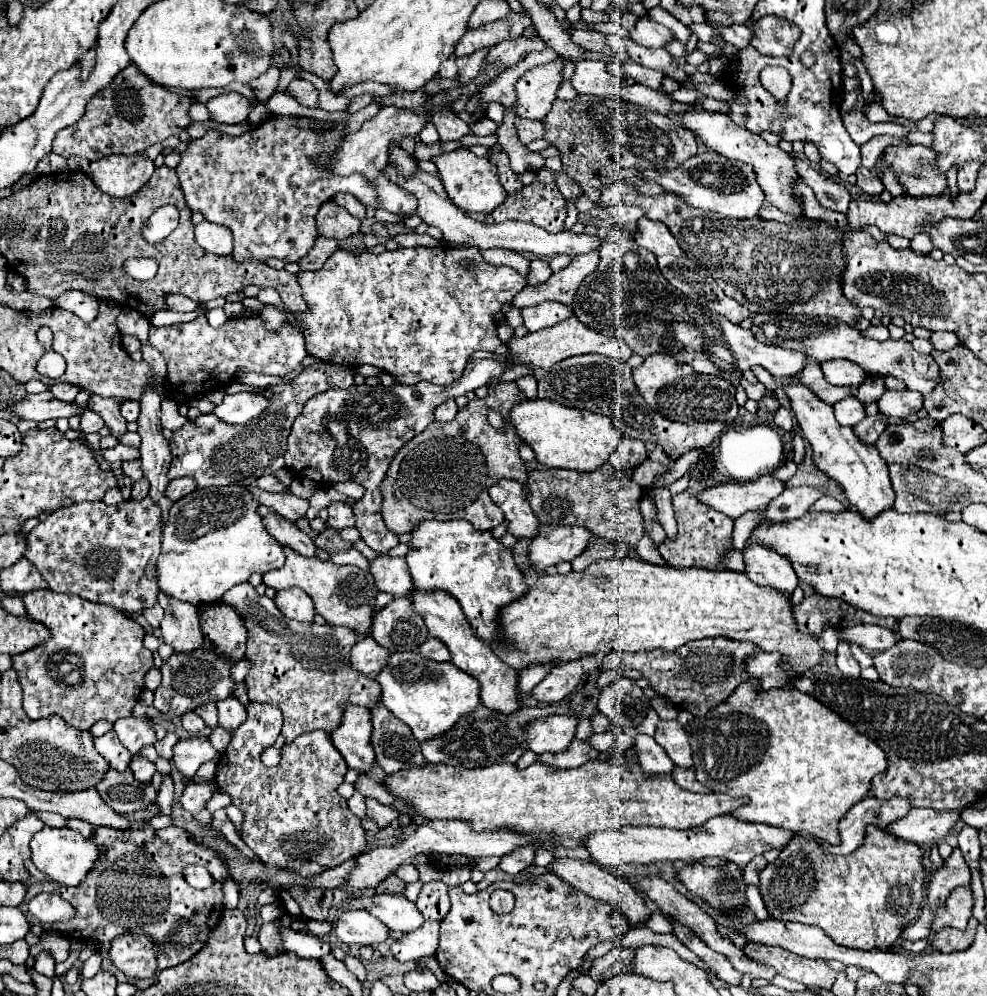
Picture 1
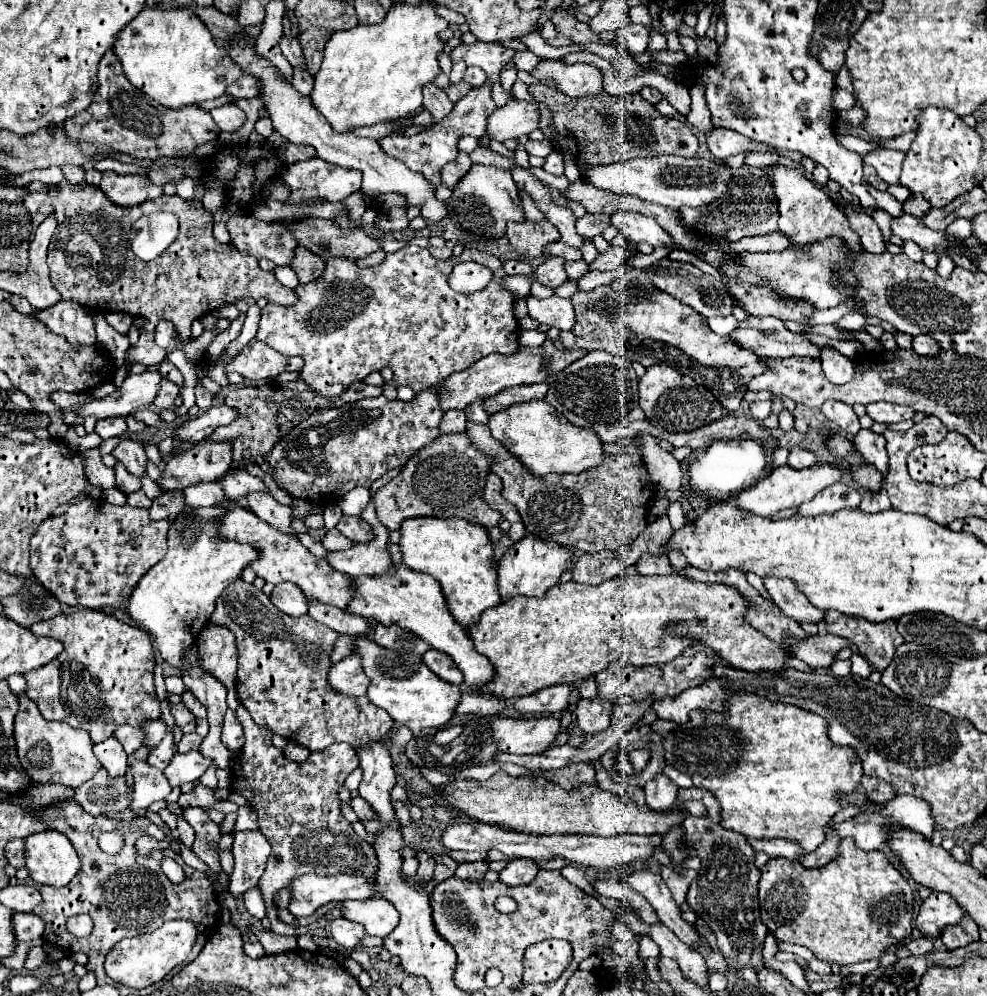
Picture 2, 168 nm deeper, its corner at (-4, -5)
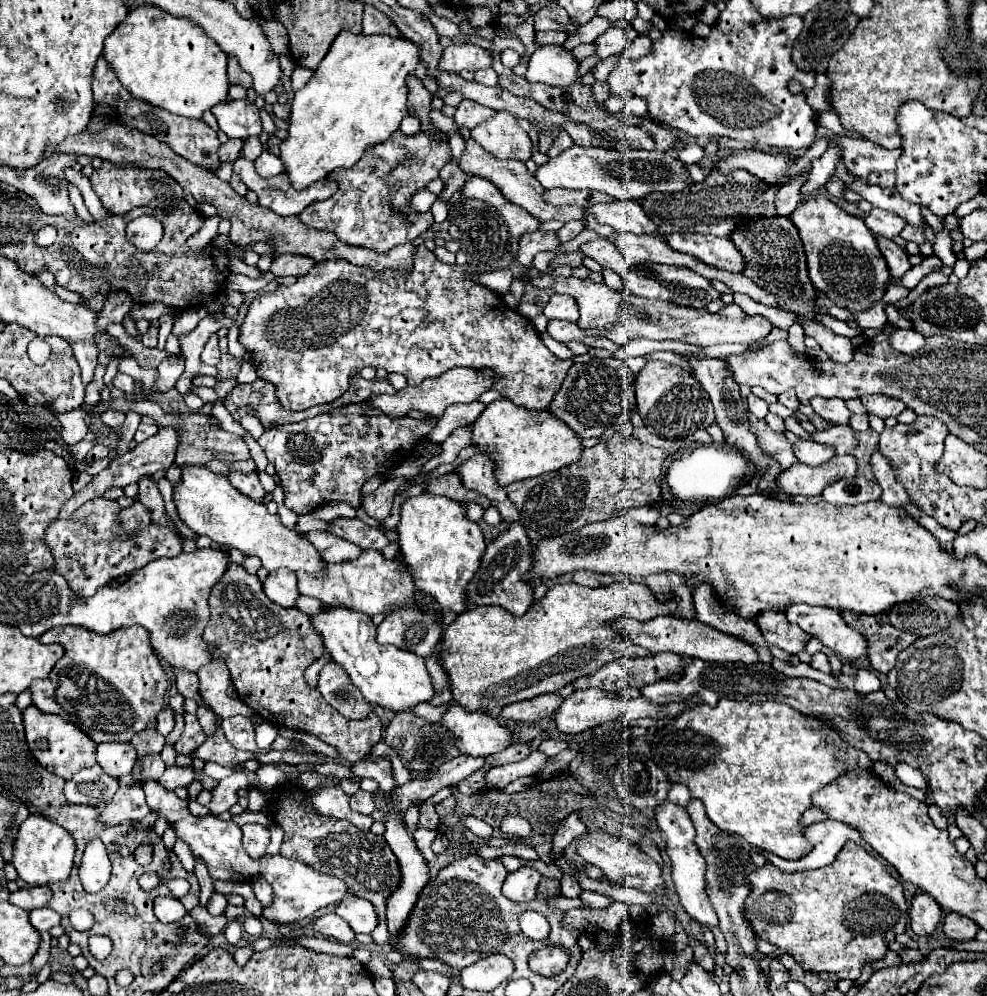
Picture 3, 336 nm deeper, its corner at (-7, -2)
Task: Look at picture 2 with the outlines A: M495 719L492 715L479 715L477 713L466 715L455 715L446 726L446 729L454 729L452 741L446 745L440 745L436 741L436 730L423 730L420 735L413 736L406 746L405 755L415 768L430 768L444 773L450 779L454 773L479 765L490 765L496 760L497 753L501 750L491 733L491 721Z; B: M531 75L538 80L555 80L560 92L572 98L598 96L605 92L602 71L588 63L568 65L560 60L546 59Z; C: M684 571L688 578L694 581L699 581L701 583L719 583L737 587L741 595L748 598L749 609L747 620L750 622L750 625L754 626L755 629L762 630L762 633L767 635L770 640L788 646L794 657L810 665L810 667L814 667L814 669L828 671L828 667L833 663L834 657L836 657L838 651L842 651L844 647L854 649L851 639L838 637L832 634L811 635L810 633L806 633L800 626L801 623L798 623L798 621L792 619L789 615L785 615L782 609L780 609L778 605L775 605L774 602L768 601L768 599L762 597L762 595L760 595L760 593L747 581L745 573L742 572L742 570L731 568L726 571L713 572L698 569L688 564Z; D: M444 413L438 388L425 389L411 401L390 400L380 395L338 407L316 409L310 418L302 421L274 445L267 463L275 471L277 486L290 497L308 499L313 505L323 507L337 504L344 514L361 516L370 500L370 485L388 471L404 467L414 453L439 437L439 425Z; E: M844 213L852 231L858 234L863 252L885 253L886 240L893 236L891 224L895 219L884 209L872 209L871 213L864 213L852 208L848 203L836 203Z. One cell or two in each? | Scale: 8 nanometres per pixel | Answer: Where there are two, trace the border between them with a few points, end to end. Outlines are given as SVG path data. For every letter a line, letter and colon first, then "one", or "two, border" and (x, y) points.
A: one
B: one
C: two, border (813, 635), (808, 639), (795, 643), (787, 639), (783, 643)
D: two, border (368, 488), (363, 485), (354, 486), (337, 503)
E: two, border (870, 213), (871, 219), (885, 240)

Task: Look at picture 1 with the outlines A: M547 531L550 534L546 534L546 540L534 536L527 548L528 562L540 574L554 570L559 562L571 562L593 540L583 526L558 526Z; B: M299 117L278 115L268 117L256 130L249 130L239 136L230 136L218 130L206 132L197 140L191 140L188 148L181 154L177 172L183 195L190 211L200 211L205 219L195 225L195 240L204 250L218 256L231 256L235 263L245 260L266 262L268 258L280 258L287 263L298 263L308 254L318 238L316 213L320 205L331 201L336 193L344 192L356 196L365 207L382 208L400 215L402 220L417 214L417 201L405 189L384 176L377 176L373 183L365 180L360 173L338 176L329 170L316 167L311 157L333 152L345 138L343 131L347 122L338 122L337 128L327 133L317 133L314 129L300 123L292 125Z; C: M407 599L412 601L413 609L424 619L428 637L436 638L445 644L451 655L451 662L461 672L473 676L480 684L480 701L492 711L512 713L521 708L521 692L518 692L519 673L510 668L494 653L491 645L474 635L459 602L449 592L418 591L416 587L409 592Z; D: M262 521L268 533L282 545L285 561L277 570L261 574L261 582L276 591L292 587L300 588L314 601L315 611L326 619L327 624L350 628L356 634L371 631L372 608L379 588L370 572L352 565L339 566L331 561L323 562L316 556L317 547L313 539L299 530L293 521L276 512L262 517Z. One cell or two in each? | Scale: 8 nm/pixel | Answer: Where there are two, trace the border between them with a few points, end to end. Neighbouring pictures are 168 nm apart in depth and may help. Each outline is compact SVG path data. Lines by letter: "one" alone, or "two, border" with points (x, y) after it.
A: one
B: two, border (205, 219), (225, 225), (230, 230), (232, 236), (231, 255)
C: one
D: two, border (283, 547), (292, 547), (299, 554), (308, 557), (315, 556)

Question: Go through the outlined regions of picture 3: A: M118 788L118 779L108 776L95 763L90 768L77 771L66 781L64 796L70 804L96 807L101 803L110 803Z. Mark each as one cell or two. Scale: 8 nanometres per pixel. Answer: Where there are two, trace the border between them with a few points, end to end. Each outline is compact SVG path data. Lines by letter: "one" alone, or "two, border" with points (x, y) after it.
A: one

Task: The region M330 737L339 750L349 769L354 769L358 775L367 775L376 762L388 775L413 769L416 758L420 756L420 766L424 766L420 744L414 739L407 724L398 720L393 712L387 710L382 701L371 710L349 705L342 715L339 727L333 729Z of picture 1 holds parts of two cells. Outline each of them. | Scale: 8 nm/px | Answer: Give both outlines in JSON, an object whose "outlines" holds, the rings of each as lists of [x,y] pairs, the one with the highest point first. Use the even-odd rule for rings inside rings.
{"outlines":[[[[382,701],[371,708],[371,724],[373,724],[371,744],[375,752],[375,762],[385,773],[390,775],[413,769],[418,756],[420,766],[424,766],[425,760],[418,740],[414,739],[408,725],[387,710]]],[[[349,705],[342,715],[339,727],[329,733],[349,769],[356,770],[358,775],[367,775],[372,770],[375,752],[371,744],[371,710]]]]}

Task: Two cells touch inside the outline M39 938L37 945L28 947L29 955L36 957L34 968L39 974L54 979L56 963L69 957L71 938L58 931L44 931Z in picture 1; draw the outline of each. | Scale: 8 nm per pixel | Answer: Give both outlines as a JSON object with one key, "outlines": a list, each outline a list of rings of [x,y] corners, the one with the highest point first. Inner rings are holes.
{"outlines":[[[[44,931],[39,938],[37,945],[28,947],[29,955],[38,957],[40,952],[48,951],[54,955],[54,961],[57,963],[64,962],[69,957],[71,938],[65,934],[58,931]]],[[[43,951],[36,957],[36,962],[34,962],[34,968],[39,974],[47,976],[51,979],[55,978],[56,972],[56,961],[54,961],[54,955],[51,955],[48,951]]]]}

